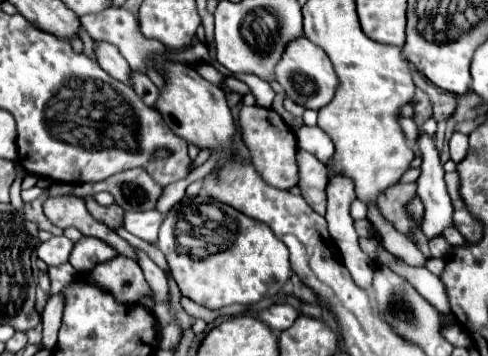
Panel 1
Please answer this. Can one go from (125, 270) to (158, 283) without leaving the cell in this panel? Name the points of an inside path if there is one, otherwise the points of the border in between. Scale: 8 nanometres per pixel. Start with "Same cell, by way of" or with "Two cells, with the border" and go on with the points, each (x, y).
Two cells, with the border (139, 262), (144, 277), (146, 278), (146, 281), (148, 282), (150, 289), (152, 290), (152, 297)

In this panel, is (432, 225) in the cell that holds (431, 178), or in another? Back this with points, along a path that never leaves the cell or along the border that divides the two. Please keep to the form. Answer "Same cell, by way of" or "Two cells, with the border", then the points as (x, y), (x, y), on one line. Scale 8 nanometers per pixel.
Same cell, by way of (425, 196)

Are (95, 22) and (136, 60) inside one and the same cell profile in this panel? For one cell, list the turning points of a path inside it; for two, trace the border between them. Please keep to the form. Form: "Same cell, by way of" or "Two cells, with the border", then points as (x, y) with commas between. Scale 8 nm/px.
Same cell, by way of (132, 38)

